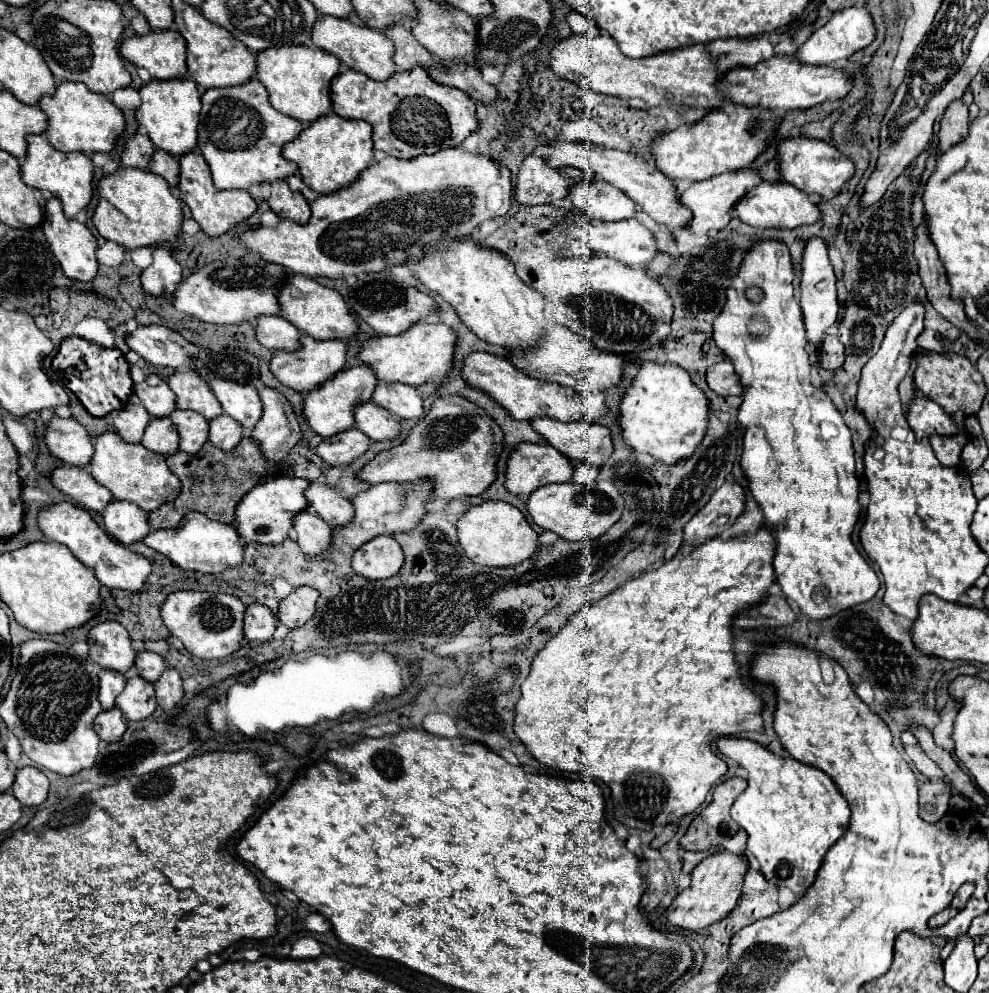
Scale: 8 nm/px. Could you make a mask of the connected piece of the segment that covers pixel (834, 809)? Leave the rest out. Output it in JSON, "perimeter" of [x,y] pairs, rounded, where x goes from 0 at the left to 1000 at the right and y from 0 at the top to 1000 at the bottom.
{"perimeter":[[[733,742],[733,744],[725,746],[725,754],[733,762],[743,764],[749,772],[753,772],[757,776],[757,791],[739,813],[739,823],[749,833],[753,833],[753,837],[757,839],[755,857],[765,865],[776,887],[780,887],[786,893],[796,893],[804,901],[810,903],[824,887],[824,881],[826,881],[838,853],[858,833],[860,819],[858,819],[858,811],[856,811],[854,803],[848,799],[848,795],[844,793],[840,782],[834,780],[832,776],[818,772],[814,768],[808,768],[804,764],[792,764],[788,760],[782,760],[778,754],[774,754],[761,746]]]}

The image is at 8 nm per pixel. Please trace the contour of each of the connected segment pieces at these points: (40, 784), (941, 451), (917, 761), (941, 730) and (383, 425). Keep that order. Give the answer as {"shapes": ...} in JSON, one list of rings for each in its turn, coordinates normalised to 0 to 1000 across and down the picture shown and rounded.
{"shapes":[[[[23,772],[17,776],[17,784],[11,793],[15,805],[25,813],[41,811],[48,805],[50,797],[50,784],[43,776],[35,772]]],[[[966,438],[966,440],[941,440],[941,450],[947,458],[947,462],[953,466],[953,468],[970,468],[970,458],[972,458],[972,452],[974,448],[978,446],[978,438]]],[[[917,750],[915,760],[937,784],[956,784],[956,778],[933,758],[933,754],[929,754],[929,750]]],[[[960,704],[954,714],[951,716],[951,725],[943,735],[943,741],[948,751],[958,756],[964,756],[965,747],[962,743],[966,721],[971,714],[970,708]]],[[[365,406],[359,410],[359,428],[377,444],[397,444],[403,440],[403,422],[379,406]]]]}

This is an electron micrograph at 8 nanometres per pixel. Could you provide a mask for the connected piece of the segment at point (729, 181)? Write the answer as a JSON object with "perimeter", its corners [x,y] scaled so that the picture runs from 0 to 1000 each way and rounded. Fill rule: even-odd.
{"perimeter":[[[755,168],[755,170],[729,174],[729,176],[713,180],[713,182],[701,184],[689,196],[689,204],[701,212],[701,223],[695,229],[695,233],[703,233],[705,237],[713,237],[717,231],[725,231],[727,233],[727,231],[735,229],[735,225],[739,223],[739,212],[745,206],[745,202],[769,182],[771,182],[769,174],[765,170],[761,170],[761,168]]]}

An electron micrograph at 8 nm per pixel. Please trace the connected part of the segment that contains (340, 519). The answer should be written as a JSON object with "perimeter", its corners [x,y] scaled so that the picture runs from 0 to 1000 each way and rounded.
{"perimeter":[[[314,486],[308,494],[308,501],[312,509],[337,531],[351,531],[357,523],[357,509],[353,503],[345,501],[343,494],[339,494],[333,488],[327,486]]]}

